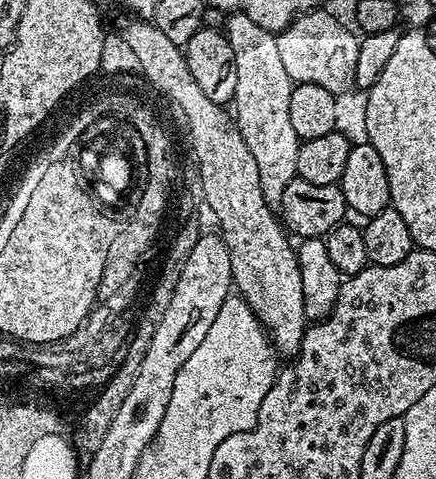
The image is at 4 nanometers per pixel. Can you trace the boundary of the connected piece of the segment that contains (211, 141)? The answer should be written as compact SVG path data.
M131 19L127 26L122 26L121 32L122 40L135 49L151 80L171 93L187 110L203 169L205 193L209 199L207 208L219 224L217 232L225 247L229 247L234 288L266 329L276 354L280 358L287 357L283 359L294 358L309 324L305 315L305 295L301 295L299 254L276 210L267 205L265 195L261 195L257 163L249 147L245 147L245 139L241 139L234 116L202 93L197 79L193 79L189 71L184 50L161 35L154 23Z

